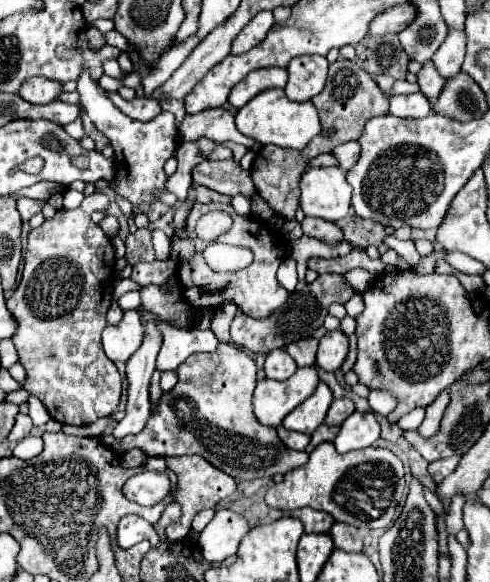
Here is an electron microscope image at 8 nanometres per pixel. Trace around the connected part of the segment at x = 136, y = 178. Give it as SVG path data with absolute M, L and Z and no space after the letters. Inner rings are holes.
M83 72L81 78L77 80L77 92L81 106L87 110L91 122L101 134L109 138L115 150L115 160L113 160L117 170L117 176L113 180L115 194L127 198L135 206L151 204L155 200L153 190L165 190L167 176L163 172L163 166L179 144L175 116L171 112L161 112L149 122L121 116L119 109L109 102L106 91L99 84L93 84L93 80L89 80L89 72Z

